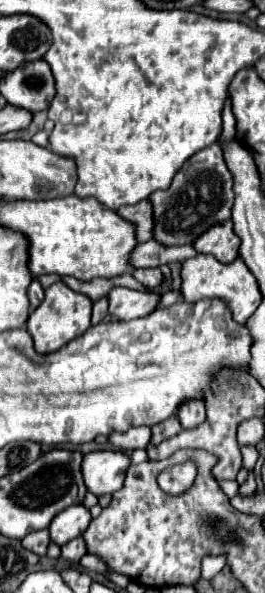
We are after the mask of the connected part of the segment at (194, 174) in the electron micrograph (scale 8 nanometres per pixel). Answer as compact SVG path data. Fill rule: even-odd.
M214 143L192 155L176 173L166 191L150 195L154 207L154 239L164 245L194 243L194 239L208 227L226 221L234 203L234 177L224 161L224 149Z

